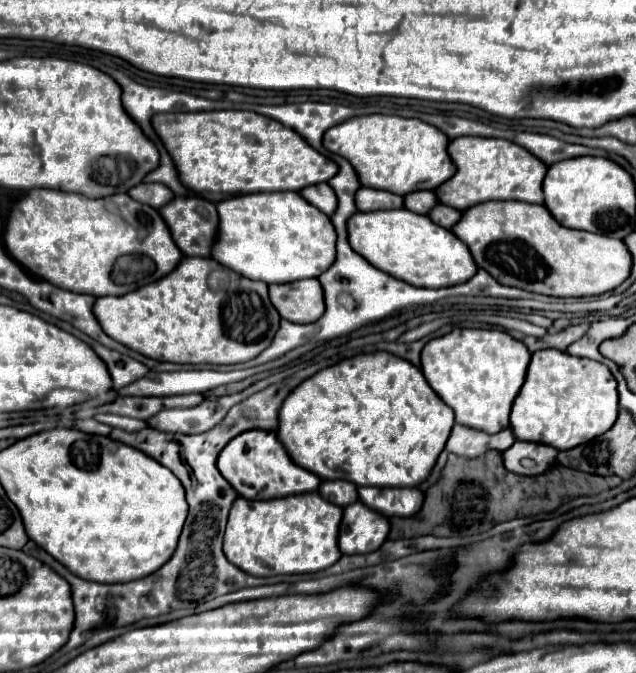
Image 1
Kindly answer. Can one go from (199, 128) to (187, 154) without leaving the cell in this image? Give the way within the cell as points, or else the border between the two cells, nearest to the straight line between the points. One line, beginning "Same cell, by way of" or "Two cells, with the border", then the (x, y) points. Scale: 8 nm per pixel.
Same cell, by way of (190, 140)

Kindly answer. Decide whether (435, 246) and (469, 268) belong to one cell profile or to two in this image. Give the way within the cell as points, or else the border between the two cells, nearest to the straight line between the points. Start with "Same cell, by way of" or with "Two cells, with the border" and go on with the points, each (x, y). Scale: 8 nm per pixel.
Same cell, by way of (466, 263)

